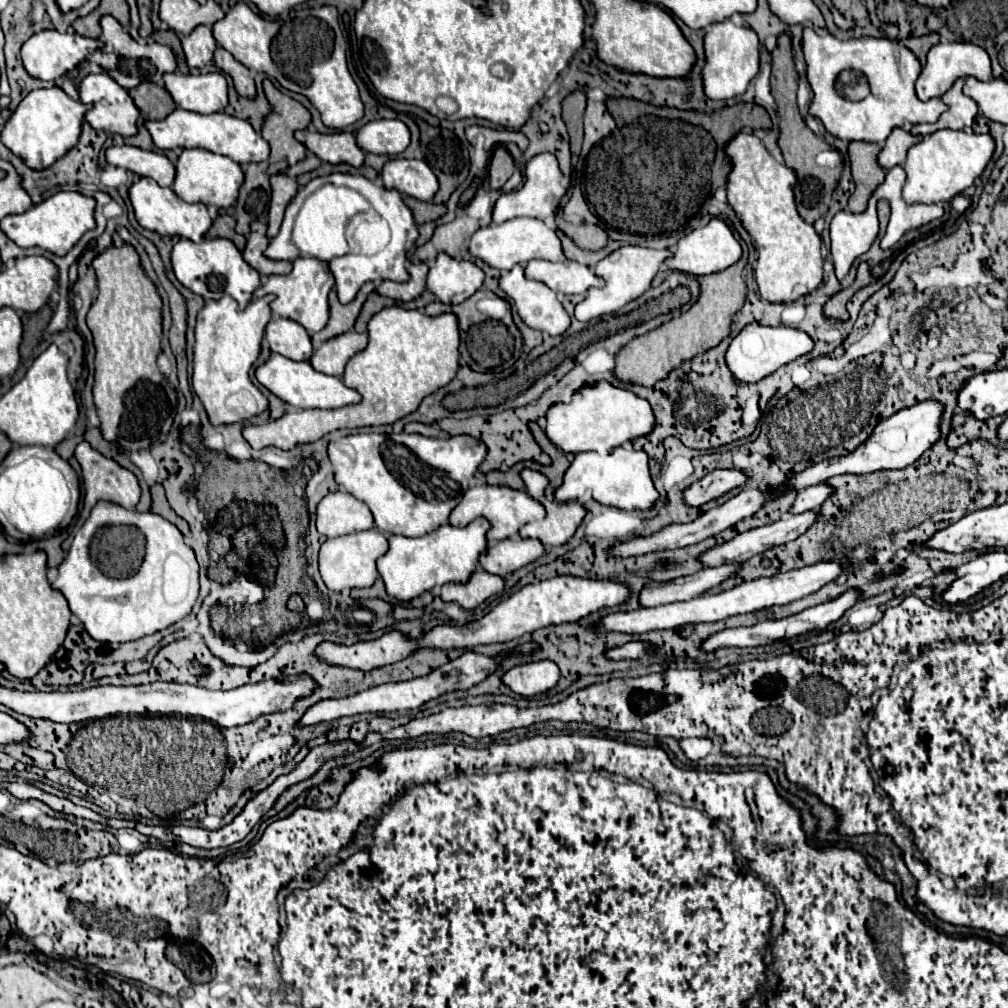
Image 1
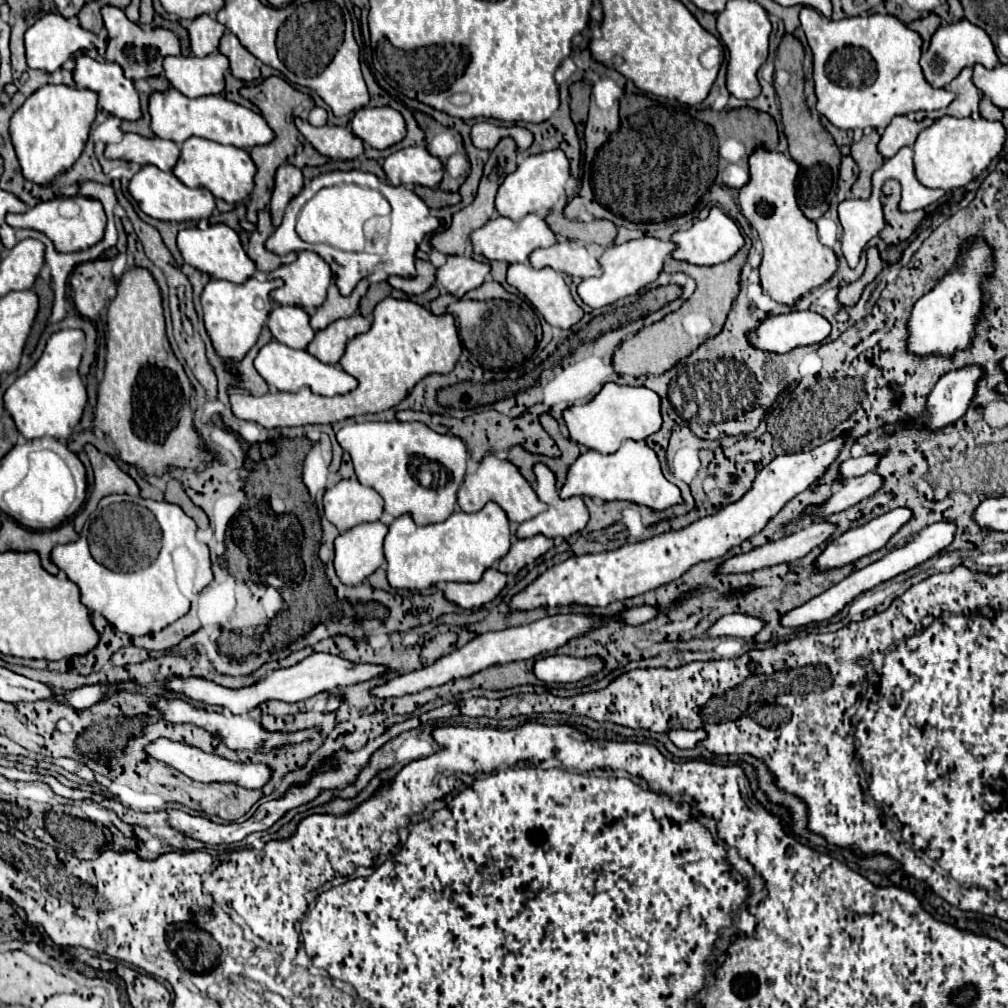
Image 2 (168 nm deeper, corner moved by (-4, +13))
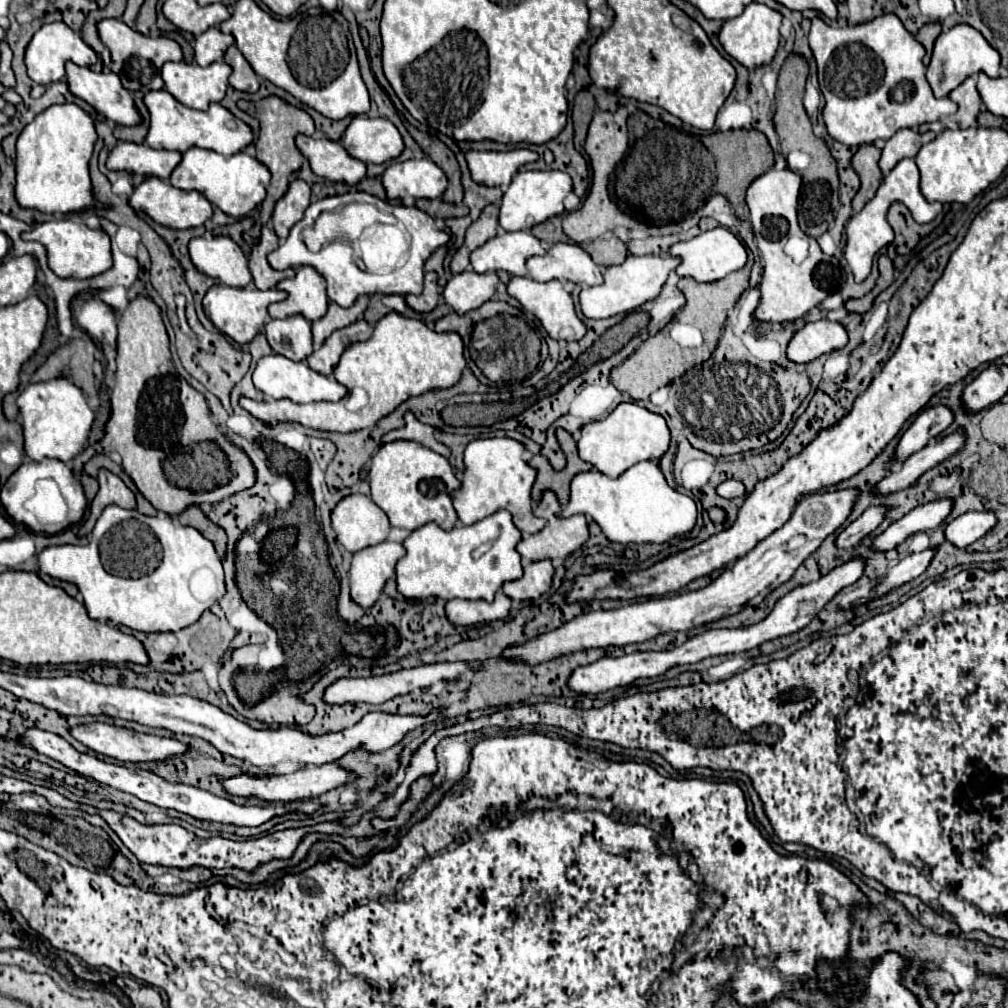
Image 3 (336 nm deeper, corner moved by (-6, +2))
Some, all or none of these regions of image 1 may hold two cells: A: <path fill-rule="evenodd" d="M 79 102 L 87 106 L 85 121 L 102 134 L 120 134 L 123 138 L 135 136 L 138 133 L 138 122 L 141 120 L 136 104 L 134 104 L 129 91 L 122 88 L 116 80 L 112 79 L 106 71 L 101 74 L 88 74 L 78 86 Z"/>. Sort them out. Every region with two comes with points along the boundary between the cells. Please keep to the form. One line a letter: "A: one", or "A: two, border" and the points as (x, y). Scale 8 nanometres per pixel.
A: one

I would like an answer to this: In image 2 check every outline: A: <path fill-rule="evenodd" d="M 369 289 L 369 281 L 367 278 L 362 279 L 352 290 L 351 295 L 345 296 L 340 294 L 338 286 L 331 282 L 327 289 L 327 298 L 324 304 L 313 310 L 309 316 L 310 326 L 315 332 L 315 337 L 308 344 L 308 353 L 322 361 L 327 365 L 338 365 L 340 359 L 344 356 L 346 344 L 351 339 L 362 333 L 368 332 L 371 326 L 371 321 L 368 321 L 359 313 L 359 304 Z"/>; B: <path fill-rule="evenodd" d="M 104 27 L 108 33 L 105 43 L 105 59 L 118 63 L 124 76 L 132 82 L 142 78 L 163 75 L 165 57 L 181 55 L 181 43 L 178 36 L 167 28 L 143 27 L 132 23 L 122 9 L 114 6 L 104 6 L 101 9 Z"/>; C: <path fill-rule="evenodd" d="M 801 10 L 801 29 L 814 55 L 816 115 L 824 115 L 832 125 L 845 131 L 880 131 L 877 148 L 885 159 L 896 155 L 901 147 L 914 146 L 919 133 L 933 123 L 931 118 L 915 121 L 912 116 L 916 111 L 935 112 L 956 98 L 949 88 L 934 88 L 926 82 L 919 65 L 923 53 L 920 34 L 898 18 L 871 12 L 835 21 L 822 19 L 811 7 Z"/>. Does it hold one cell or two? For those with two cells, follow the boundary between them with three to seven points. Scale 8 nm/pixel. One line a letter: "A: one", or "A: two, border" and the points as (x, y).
A: two, border (358, 312), (344, 318), (338, 318), (315, 332)
B: one
C: two, border (911, 116), (904, 114), (895, 115), (881, 132)

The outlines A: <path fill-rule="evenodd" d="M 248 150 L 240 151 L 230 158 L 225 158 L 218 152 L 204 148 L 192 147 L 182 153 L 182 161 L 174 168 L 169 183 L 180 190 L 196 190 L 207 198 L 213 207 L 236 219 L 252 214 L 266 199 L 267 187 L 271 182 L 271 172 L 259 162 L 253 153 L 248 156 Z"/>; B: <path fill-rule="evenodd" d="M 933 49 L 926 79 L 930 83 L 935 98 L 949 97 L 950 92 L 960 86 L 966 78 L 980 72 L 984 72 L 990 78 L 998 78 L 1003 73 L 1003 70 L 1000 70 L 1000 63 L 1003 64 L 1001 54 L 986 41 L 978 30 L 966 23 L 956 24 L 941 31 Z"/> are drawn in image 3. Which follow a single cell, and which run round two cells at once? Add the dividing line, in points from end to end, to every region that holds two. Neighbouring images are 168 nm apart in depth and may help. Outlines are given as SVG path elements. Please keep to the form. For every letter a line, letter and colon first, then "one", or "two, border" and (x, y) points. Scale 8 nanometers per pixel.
A: one
B: one

